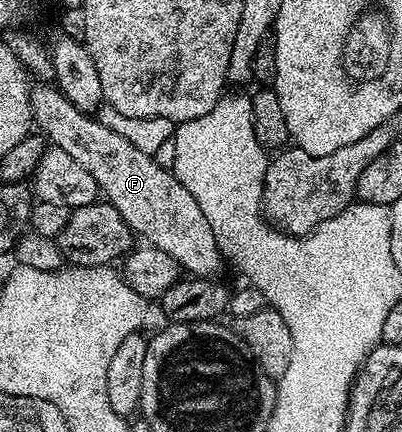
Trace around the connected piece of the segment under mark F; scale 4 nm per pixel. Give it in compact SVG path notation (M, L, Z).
M54 85L32 86L31 117L50 146L65 149L77 165L89 169L102 198L121 213L125 225L129 225L138 238L140 235L144 244L169 253L188 276L195 277L197 272L207 271L207 259L211 259L207 251L211 251L211 247L219 248L209 229L209 221L205 221L205 213L201 213L197 201L193 201L193 193L178 183L174 174L160 165L158 158L146 155L99 123L98 118L80 111Z

